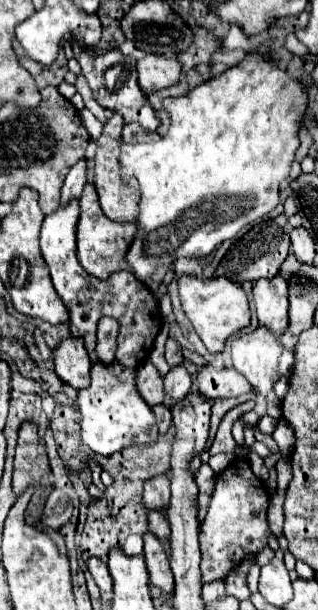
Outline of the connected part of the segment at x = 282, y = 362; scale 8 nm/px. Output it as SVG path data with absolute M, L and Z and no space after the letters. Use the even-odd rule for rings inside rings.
M283 351L283 355L281 355L281 359L279 359L279 375L281 377L289 377L291 375L291 371L293 371L293 353L291 351Z

